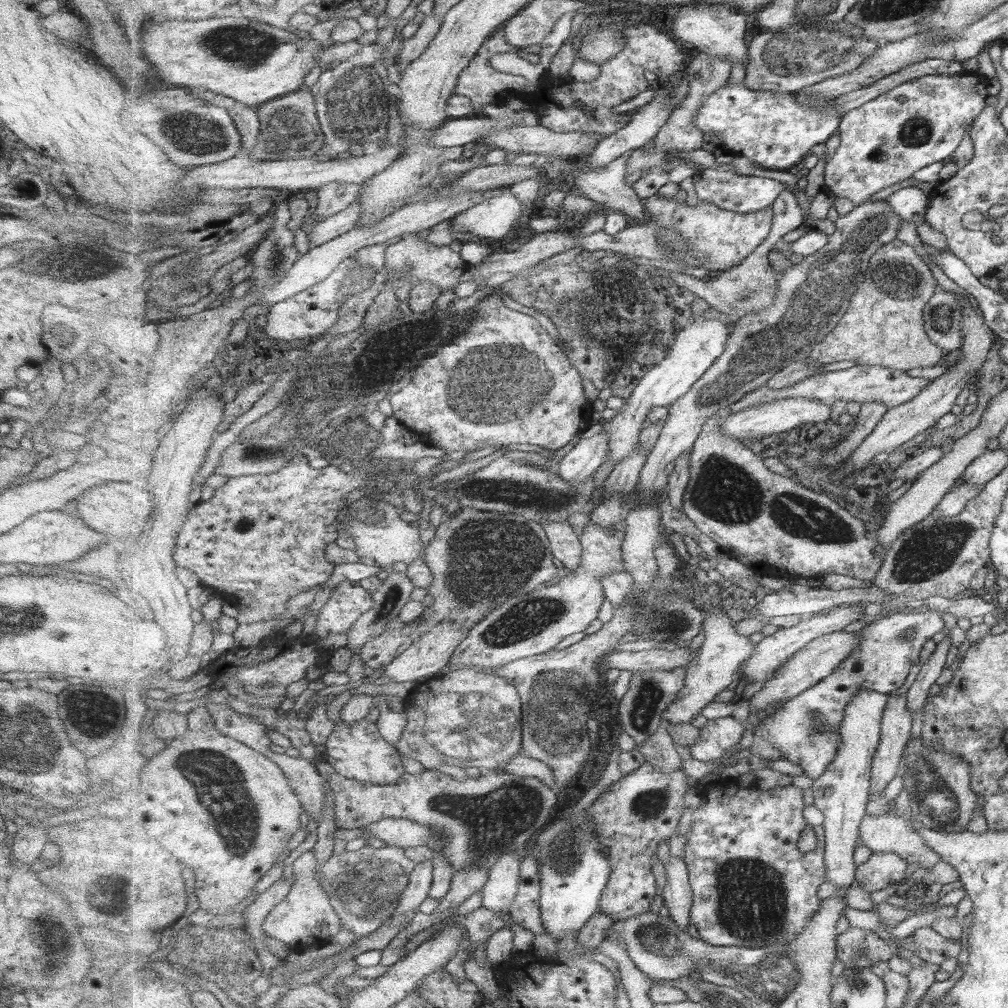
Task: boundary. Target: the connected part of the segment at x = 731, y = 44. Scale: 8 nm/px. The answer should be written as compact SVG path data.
M725 3L721 4L699 4L698 6L680 6L677 17L672 20L673 37L680 41L693 44L696 52L714 54L719 58L726 58L730 64L742 64L747 67L750 64L749 45L745 42L747 38L747 15L739 11L729 10Z

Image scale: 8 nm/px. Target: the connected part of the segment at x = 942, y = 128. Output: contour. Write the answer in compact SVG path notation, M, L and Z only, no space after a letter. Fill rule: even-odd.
M935 74L922 76L915 80L901 84L889 92L882 94L864 104L851 110L842 116L839 136L841 136L841 147L837 148L835 156L826 165L825 187L828 194L835 198L849 198L855 207L869 202L871 196L889 188L897 182L915 177L915 173L929 167L931 164L943 162L945 158L953 155L961 140L965 138L967 126L973 125L977 117L987 106L987 81L980 74ZM923 86L930 86L930 90L923 90Z

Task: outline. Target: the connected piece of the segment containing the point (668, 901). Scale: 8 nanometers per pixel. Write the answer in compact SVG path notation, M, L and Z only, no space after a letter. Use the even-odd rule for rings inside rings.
M685 855L684 860L679 856L669 856L669 860L664 865L667 878L666 886L663 890L665 906L669 910L669 916L677 922L681 930L687 930L692 923L690 912L694 905L694 893L690 883L690 872L685 861Z

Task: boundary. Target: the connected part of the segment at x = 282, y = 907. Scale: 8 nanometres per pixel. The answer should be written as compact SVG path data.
M312 849L311 852L303 854L301 858L294 861L292 868L296 878L295 886L293 886L287 899L274 907L263 925L264 931L269 937L286 943L293 951L302 951L305 948L329 944L331 938L335 934L339 934L339 930L343 926L341 914L335 912L329 896L319 886L315 874L317 867L318 864Z

